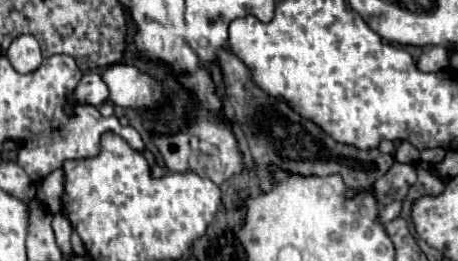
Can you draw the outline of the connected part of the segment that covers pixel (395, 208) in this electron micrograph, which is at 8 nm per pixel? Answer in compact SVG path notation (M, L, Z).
M401 200L401 202L393 202L391 206L383 206L383 208L379 210L379 222L385 224L385 222L397 218L399 212L401 212L401 206L403 206L403 200Z

